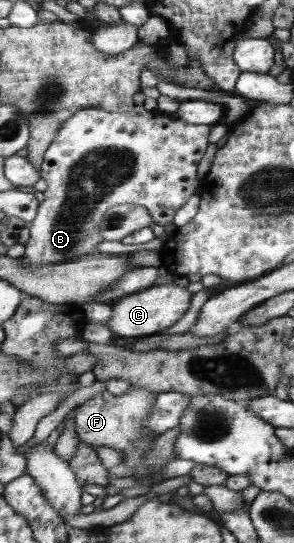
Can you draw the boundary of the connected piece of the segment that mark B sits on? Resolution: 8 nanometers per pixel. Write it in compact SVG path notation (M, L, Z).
M135 106L124 113L104 111L98 107L86 108L71 115L43 153L38 172L47 183L44 199L37 205L36 215L28 227L30 238L24 243L24 254L18 260L23 261L28 270L34 270L90 254L102 242L98 226L103 215L118 204L133 203L145 207L154 220L153 225L164 227L173 223L176 210L198 188L196 165L208 145L208 129L209 125L192 125L183 120L168 119L162 114L156 115L156 110L150 113L142 106Z

